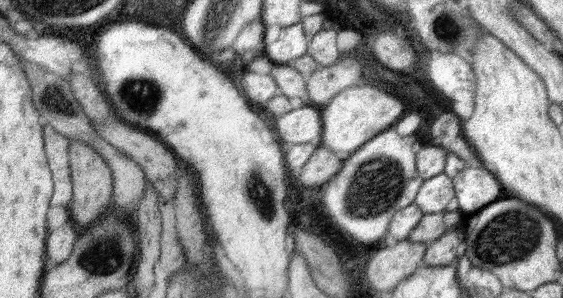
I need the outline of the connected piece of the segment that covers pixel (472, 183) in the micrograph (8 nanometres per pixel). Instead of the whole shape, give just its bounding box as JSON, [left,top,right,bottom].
[442,153,502,213]

